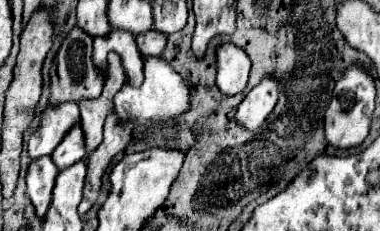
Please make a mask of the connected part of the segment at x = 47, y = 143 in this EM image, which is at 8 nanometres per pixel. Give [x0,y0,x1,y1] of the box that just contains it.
[28,101,80,159]

